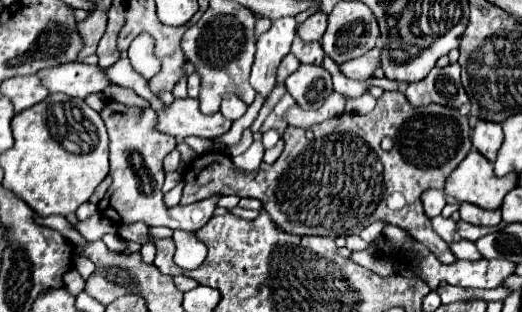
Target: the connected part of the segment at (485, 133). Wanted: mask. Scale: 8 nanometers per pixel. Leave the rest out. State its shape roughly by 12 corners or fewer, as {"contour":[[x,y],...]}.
{"contour":[[477,121],[473,147],[491,163],[503,143],[499,123]]}

